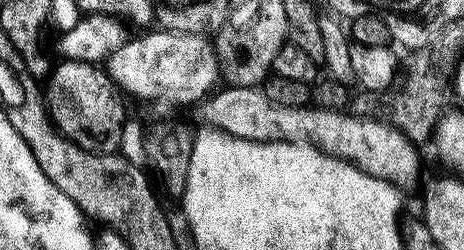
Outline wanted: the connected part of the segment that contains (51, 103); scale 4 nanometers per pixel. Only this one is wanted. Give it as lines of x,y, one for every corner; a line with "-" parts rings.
66,59
60,63
58,68
56,65
52,69
47,80
49,89
43,92
53,123
80,148
89,152
116,153
125,132
125,104
121,101
121,89
113,83
108,71
97,64

